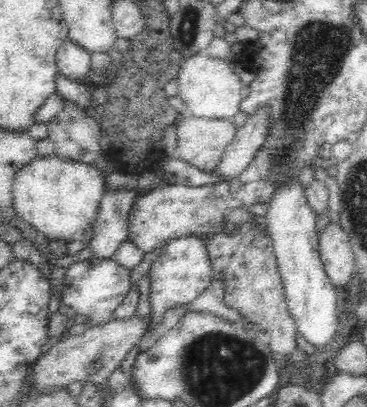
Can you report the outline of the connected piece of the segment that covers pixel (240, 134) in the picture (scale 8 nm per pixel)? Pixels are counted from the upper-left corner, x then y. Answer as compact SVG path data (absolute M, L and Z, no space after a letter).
M269 106L258 108L252 116L247 116L247 121L237 128L231 144L226 147L220 162L212 170L219 176L219 180L236 178L250 164L266 138L269 124Z

